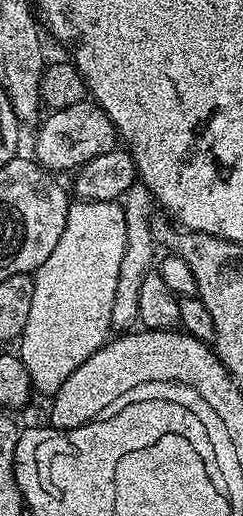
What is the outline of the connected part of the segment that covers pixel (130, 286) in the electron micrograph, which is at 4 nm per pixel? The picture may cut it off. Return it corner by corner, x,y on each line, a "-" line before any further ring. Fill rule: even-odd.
140,183
132,185
127,187
119,204
123,211
123,219
127,223
127,247
123,251
123,263
119,263
119,287
115,287
115,304
111,307
111,323
114,330
129,331
139,322
139,291
143,288
143,279
147,279
147,275
154,268
153,256
159,253
159,246
153,240
151,228
151,222
155,216
153,192
146,185

